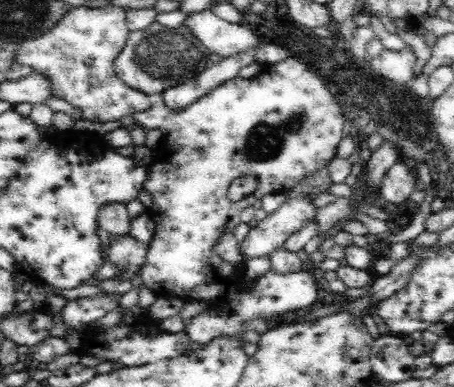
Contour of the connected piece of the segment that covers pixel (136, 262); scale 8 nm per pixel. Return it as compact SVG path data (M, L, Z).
M108 233L108 245L100 242L98 253L100 261L112 265L114 281L129 282L139 272L144 258L146 258L147 243L132 238L129 233L112 235Z

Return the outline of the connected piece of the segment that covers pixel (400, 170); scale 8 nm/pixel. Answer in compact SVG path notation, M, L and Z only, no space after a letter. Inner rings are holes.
M398 161L386 172L377 191L384 202L400 204L409 198L412 187L419 185L414 171L408 171L404 163Z

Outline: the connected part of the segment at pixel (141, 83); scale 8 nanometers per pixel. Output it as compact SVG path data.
M154 22L149 30L129 32L124 48L114 60L114 70L123 83L150 96L190 80L209 63L209 53L185 26L168 29Z

